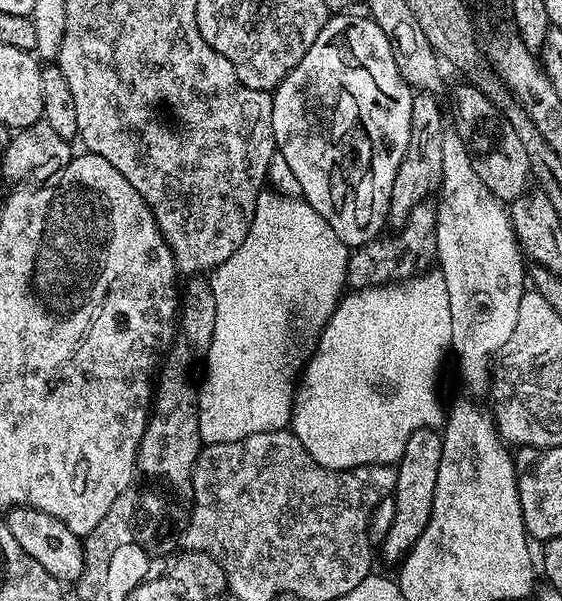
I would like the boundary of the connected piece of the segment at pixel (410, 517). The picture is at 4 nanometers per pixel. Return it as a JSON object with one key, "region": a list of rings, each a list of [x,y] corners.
{"region":[[[423,427],[410,433],[410,441],[406,441],[406,449],[395,468],[394,521],[390,524],[390,533],[386,533],[384,542],[378,547],[379,554],[380,551],[384,554],[386,562],[399,564],[414,545],[414,541],[422,537],[422,529],[426,529],[430,513],[434,509],[434,485],[438,485],[438,461],[442,461],[441,432]]]}

